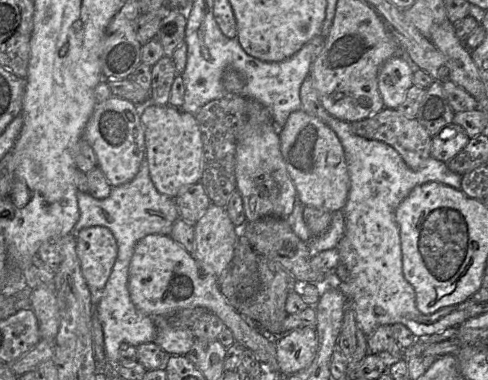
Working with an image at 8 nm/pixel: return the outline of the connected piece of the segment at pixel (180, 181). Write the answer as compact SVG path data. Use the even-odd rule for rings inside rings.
M147 103L140 106L140 120L145 133L145 159L155 188L175 198L185 187L200 182L203 171L203 144L195 115L166 105Z

